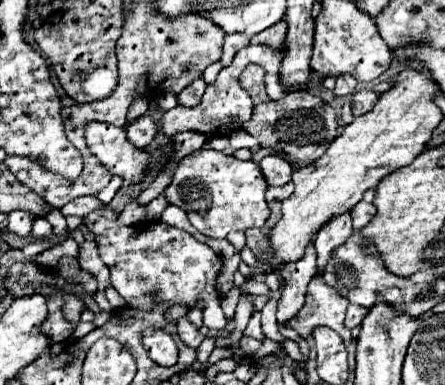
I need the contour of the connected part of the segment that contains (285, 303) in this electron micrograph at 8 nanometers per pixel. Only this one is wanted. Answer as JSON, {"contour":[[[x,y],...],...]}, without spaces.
{"contour":[[[312,244],[306,248],[306,258],[280,270],[286,280],[286,288],[278,300],[278,324],[286,326],[286,322],[290,322],[294,314],[298,314],[298,310],[304,306],[306,288],[308,282],[316,276],[316,270],[316,254]]]}

